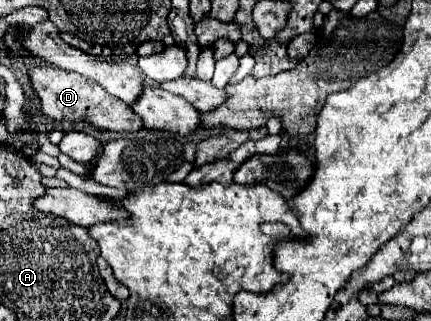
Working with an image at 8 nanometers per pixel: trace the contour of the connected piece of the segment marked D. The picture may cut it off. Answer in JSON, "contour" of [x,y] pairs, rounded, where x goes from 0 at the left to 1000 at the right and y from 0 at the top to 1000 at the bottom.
{"contour":[[[72,199],[67,206],[67,249],[72,249],[77,287],[95,312],[90,343],[104,368],[165,374],[165,380],[188,374],[188,380],[216,386],[225,399],[271,405],[271,411],[285,411],[285,405],[313,411],[332,393],[332,380],[323,380],[323,361],[295,324],[285,324],[285,312],[248,293],[230,262],[193,243],[188,231],[137,218],[137,212],[109,206],[109,199]]]}

